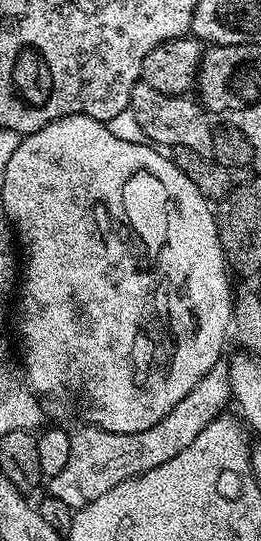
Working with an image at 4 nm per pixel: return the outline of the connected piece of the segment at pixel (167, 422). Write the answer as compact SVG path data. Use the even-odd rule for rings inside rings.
M223 367L211 368L207 374L175 404L150 430L138 430L134 434L118 434L105 428L83 426L72 432L70 442L70 459L66 462L62 474L54 474L47 481L47 495L58 498L58 502L66 502L73 510L84 508L94 498L102 498L106 490L114 490L122 482L135 476L141 476L146 470L154 470L154 466L162 466L162 462L170 462L170 458L182 454L210 422L214 422L225 411L224 408L233 399L232 383Z

